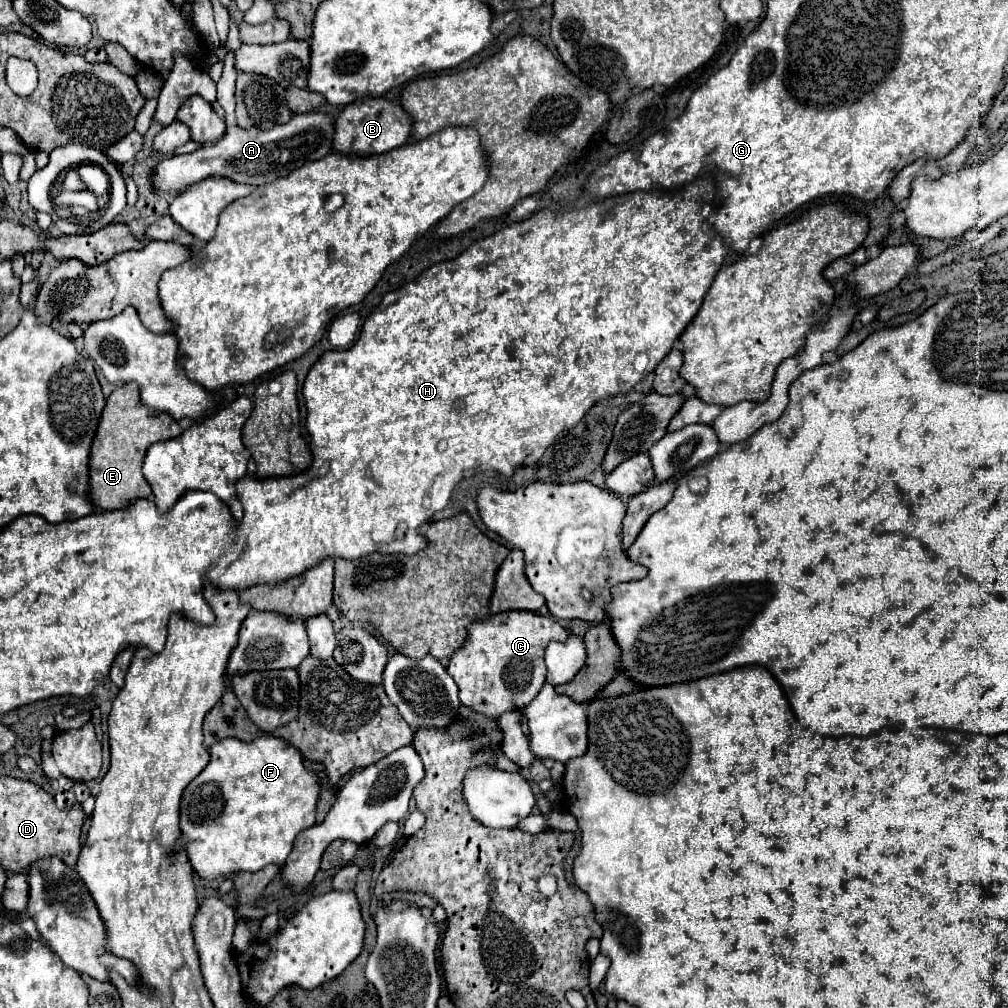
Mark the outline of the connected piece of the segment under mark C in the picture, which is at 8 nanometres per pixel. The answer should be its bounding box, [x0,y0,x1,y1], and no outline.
[447,611,567,717]

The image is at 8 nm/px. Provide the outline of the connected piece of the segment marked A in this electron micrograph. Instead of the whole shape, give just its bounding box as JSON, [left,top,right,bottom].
[151,53,335,195]

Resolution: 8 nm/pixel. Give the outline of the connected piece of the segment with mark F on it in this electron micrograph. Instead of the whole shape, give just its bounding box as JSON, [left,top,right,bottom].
[175,735,317,881]

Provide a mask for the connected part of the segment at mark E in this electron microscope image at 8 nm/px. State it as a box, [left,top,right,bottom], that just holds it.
[89,381,183,509]

